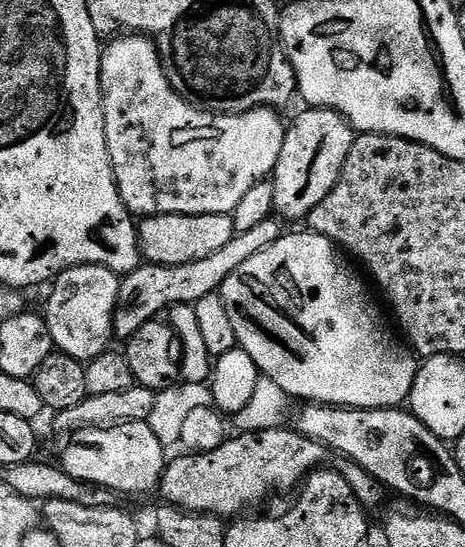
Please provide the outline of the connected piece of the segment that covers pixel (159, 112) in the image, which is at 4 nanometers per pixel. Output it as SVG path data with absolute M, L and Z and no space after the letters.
M125 35L112 40L113 43L104 48L101 56L101 94L103 96L103 117L105 118L105 136L107 137L107 153L111 157L111 169L119 189L119 197L129 214L134 217L148 217L150 215L232 215L235 205L255 185L266 182L272 176L275 165L279 161L279 153L283 153L283 141L287 130L286 120L281 120L276 110L272 108L256 107L251 111L244 111L238 115L216 115L214 111L200 111L192 107L183 97L179 97L165 76L161 65L161 55L152 40L144 36Z

